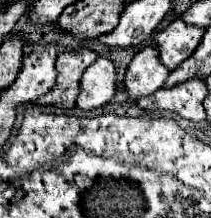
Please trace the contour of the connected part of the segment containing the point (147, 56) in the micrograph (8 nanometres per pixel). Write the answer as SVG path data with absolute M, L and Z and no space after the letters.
M155 44L145 46L129 64L123 80L123 88L129 94L131 102L137 102L143 96L153 94L163 86L163 80L167 80L169 70L159 64L157 48Z

